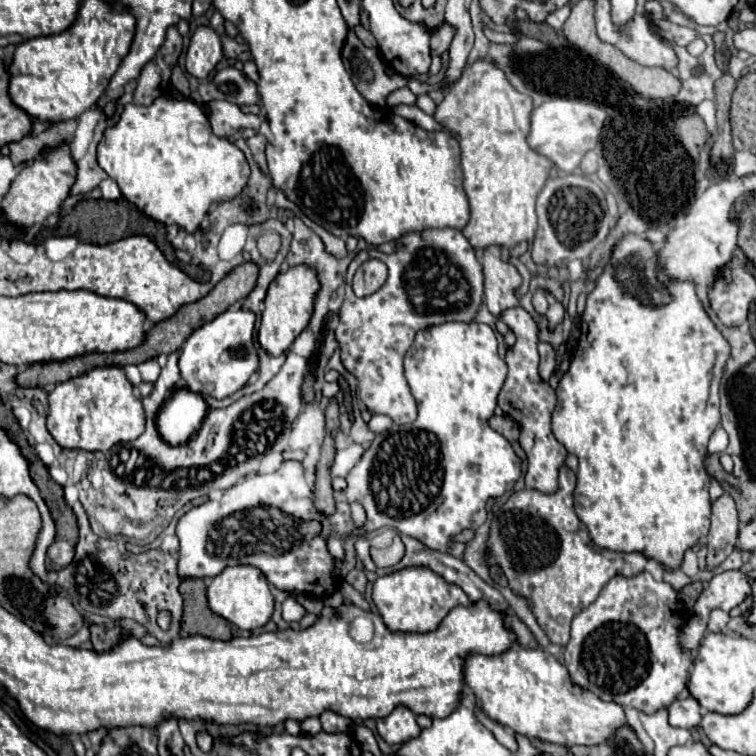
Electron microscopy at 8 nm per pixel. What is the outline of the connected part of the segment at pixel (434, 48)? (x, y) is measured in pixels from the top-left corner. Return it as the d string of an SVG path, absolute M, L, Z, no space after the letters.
M443 24L439 30L435 30L431 34L431 56L441 56L443 52L447 52L449 42L453 38L453 28L449 24Z

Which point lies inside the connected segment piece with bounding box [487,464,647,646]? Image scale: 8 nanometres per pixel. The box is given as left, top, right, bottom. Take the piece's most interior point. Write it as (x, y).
(544, 549)

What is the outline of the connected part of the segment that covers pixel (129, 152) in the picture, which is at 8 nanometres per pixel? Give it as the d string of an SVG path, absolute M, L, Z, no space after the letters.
M157 98L151 106L139 106L133 102L125 104L119 122L105 130L105 136L97 146L97 160L107 176L119 184L129 202L153 220L165 226L177 224L187 232L195 232L199 228L201 218L213 202L235 198L249 178L249 164L243 152L229 140L217 138L211 132L207 116L193 100Z

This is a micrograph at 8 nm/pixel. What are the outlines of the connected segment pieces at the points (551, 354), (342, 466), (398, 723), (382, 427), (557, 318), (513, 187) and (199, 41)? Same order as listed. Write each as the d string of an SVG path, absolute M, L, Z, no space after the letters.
M541 342L539 344L539 356L541 356L541 364L539 364L539 374L543 380L549 380L551 372L557 366L557 348L553 344Z
M351 444L349 448L339 450L335 454L335 462L331 466L331 474L345 478L349 474L349 470L359 462L359 458L363 456L363 452L365 452L365 448L361 444Z
M397 706L387 718L377 720L377 732L387 744L401 744L415 738L421 732L421 728L415 722L415 714L409 708Z
M373 414L371 420L369 420L369 428L371 428L375 434L385 432L391 424L393 424L393 420L391 420L389 416L385 416L385 414Z
M553 300L553 302L549 304L549 310L547 310L545 316L547 316L547 320L549 320L549 328L555 328L555 326L563 320L563 316L565 316L563 304L557 302L557 300Z
M479 58L463 70L461 80L449 88L447 100L443 100L433 114L435 120L439 120L449 132L455 132L461 142L463 188L467 192L471 208L471 218L469 224L463 228L463 234L477 250L483 250L489 244L511 248L521 240L533 240L537 228L535 200L539 190L545 186L545 180L549 178L553 162L549 158L543 158L543 154L535 154L535 150L531 150L531 146L527 144L527 134L531 130L531 110L531 98L527 98L527 94L519 94L511 86L511 82L507 82L503 70L495 66L495 62Z
M199 26L193 32L185 54L185 70L195 78L205 80L215 70L221 58L223 58L223 44L219 34L211 26Z

